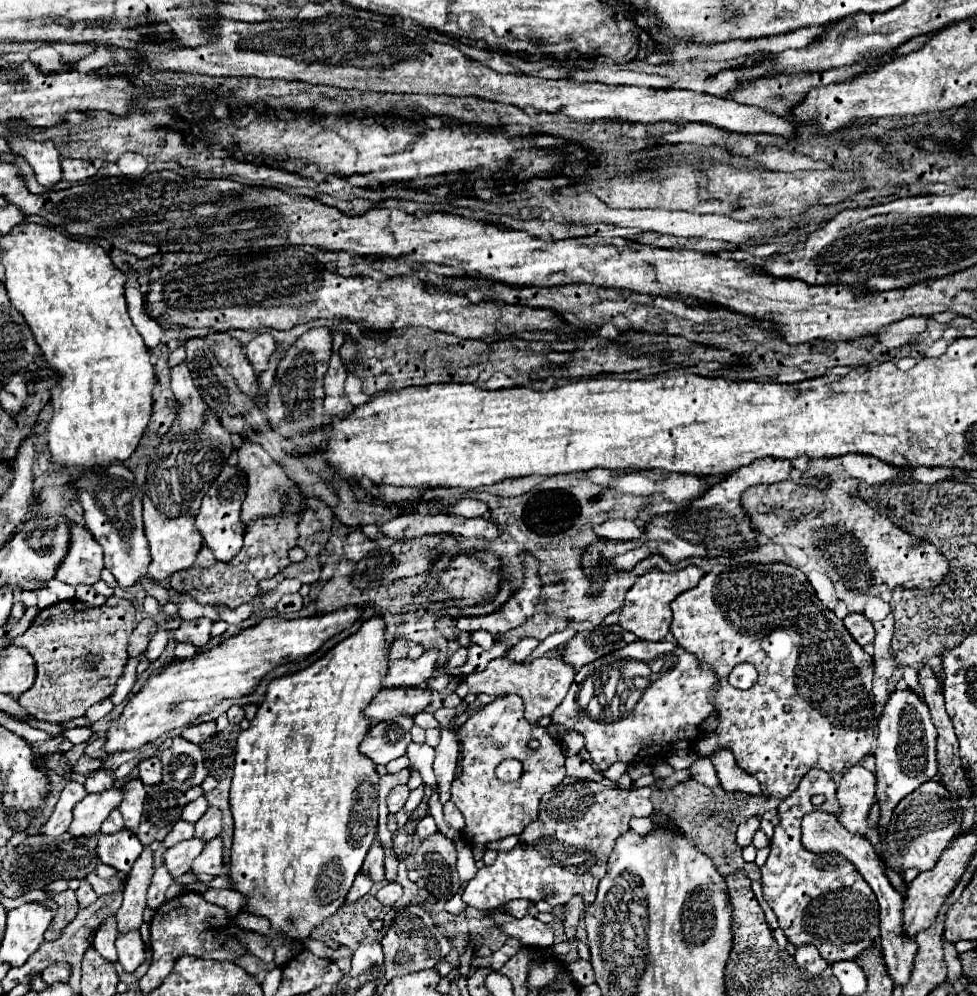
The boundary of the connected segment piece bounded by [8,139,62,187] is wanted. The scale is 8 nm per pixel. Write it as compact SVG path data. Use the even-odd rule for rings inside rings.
M10 139L8 145L14 153L22 155L30 163L42 187L52 187L58 181L62 181L62 169L60 169L62 157L52 141L36 143L30 139Z

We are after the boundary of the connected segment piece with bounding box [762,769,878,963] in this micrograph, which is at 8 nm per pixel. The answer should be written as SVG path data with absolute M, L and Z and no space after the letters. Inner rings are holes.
M820 769L808 771L798 789L786 797L778 813L782 817L770 841L770 857L762 867L762 891L766 903L774 909L780 929L798 947L810 943L828 963L854 959L878 941L878 903L870 885L858 869L842 859L840 853L816 855L800 843L800 821L810 811L822 810L833 815L841 811L836 799L834 779ZM816 793L826 795L820 806L812 805Z

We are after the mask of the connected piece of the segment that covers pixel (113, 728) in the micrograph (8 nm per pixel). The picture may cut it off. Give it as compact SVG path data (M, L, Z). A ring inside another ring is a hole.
M348 605L338 611L316 613L314 617L306 619L268 617L260 625L224 639L210 651L198 653L198 657L172 661L160 673L152 673L142 691L128 701L124 713L110 723L104 749L110 755L116 751L138 749L176 727L192 725L200 715L210 713L224 699L250 695L258 687L260 679L274 667L304 661L308 655L314 655L328 639L354 625L354 621L360 619L364 607L366 605Z

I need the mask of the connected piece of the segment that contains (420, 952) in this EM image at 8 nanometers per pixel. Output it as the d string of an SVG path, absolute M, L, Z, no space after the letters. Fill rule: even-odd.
M418 905L400 907L392 919L392 925L386 933L386 937L380 941L384 947L384 975L386 979L394 979L398 975L416 973L422 969L432 969L438 963L444 961L444 957L450 951L450 939L440 933L440 929L434 925L432 917Z

